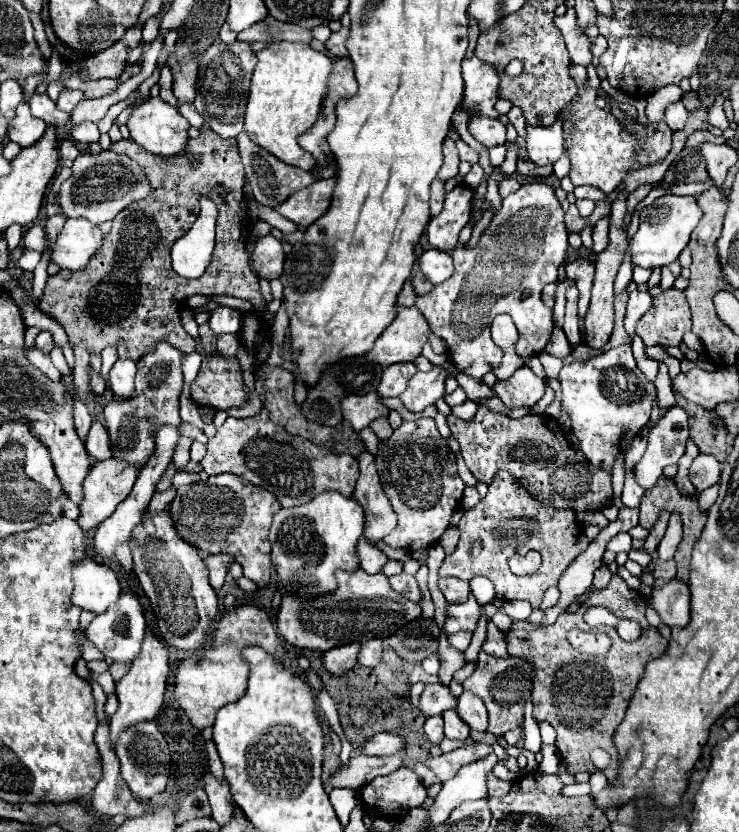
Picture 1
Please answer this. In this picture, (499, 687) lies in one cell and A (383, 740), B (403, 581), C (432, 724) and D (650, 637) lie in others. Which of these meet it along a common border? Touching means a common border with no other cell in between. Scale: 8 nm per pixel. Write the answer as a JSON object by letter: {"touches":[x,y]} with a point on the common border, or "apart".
{"A":"apart","B":"apart","C":"apart","D":{"touches":[531,670]}}

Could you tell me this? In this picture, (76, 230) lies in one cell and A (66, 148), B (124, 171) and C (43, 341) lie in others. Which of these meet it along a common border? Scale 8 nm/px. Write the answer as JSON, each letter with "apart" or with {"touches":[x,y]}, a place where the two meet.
{"A":"apart","B":{"touches":[85,218]},"C":"apart"}

